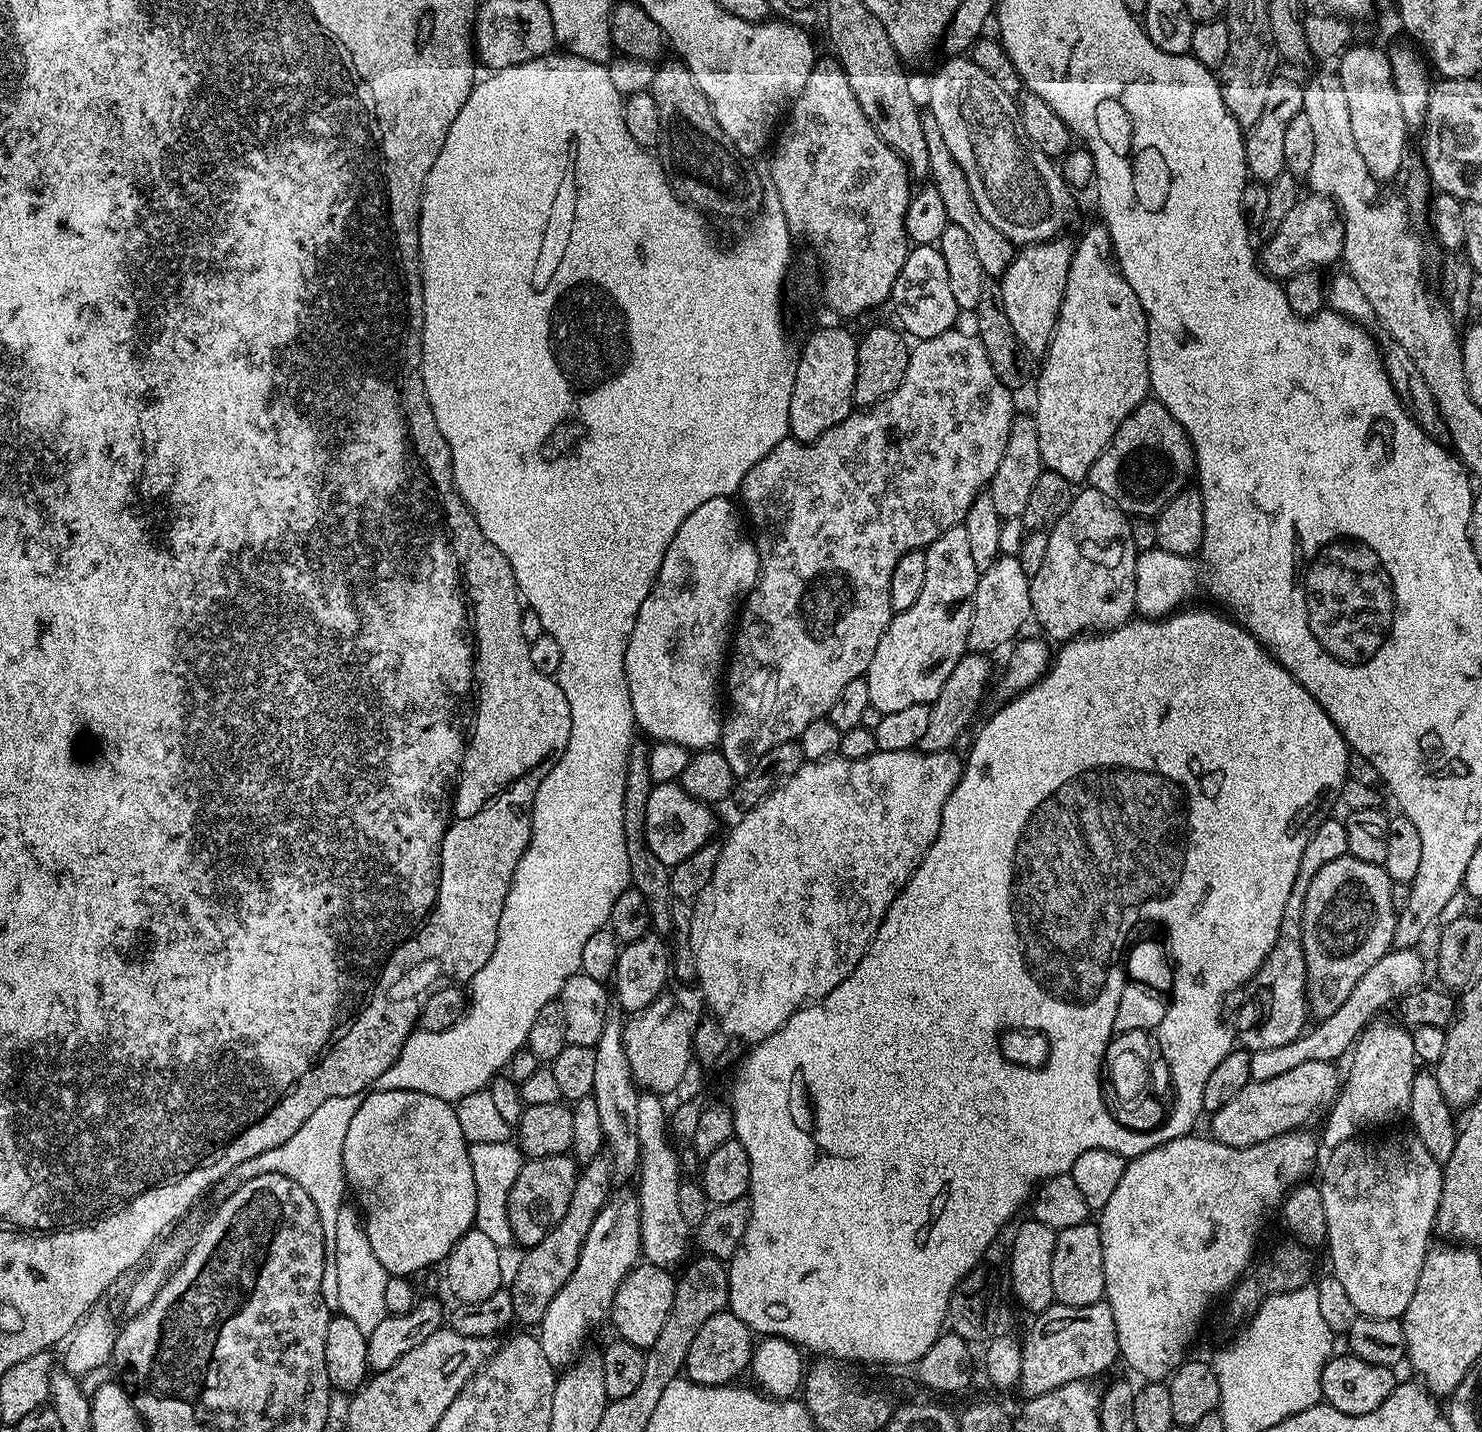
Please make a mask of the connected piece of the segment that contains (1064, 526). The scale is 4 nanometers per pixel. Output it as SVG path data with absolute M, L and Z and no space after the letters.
M1084 486L1075 493L1058 526L1050 534L1046 559L1038 574L1030 577L1032 616L1040 623L1043 635L1049 641L1067 642L1097 630L1121 628L1133 619L1136 612L1136 558L1137 550L1132 537L1132 525L1125 512L1097 488Z

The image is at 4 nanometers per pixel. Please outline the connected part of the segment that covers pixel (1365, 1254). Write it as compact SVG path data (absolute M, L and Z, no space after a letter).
M1415 1134L1408 1136L1396 1136L1393 1140L1364 1140L1357 1138L1342 1142L1336 1148L1327 1153L1328 1161L1324 1164L1324 1173L1318 1179L1318 1187L1322 1194L1322 1207L1326 1210L1326 1230L1328 1239L1326 1241L1326 1253L1332 1259L1331 1275L1342 1282L1346 1289L1346 1295L1350 1297L1350 1302L1354 1302L1357 1313L1361 1316L1370 1318L1390 1318L1391 1320L1400 1320L1403 1317L1406 1306L1410 1306L1410 1298L1414 1298L1414 1286L1418 1286L1418 1274L1422 1274L1424 1260L1428 1257L1430 1243L1428 1239L1434 1236L1436 1226L1436 1215L1438 1214L1438 1202L1442 1198L1442 1182L1444 1181L1444 1169L1432 1157L1430 1150L1422 1146L1422 1142Z

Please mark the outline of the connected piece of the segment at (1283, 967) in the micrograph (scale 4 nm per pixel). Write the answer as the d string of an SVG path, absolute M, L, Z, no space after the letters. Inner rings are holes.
M1343 819L1324 820L1317 826L1316 833L1308 836L1302 862L1298 866L1298 878L1294 878L1294 890L1290 890L1286 910L1282 910L1282 926L1278 930L1276 944L1256 971L1254 983L1251 985L1252 997L1248 1000L1249 1012L1240 1024L1239 1043L1251 1053L1286 1046L1305 1031L1304 1023L1310 1020L1308 975L1306 958L1302 950L1302 910L1306 906L1306 890L1310 890L1314 874L1318 874L1318 870L1322 870L1326 862L1334 862L1334 858L1347 855L1346 826Z

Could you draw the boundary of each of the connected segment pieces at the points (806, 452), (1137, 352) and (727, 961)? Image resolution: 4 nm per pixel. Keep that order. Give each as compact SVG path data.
M953 330L938 334L934 338L916 340L911 345L902 382L885 400L863 410L853 410L845 420L838 422L838 426L830 426L826 434L808 444L791 438L778 442L778 446L774 446L774 450L770 450L770 454L766 454L766 458L762 458L762 462L758 462L754 470L746 474L738 496L747 519L750 524L752 519L752 524L756 527L754 543L760 559L760 578L738 612L738 623L730 644L730 659L726 664L728 712L726 708L726 715L720 725L718 745L718 751L726 758L726 762L730 762L730 770L734 770L737 778L750 774L750 770L758 762L758 758L766 754L766 750L774 750L774 746L779 744L799 741L802 730L806 730L810 722L827 717L830 706L834 706L834 698L838 698L846 682L854 682L854 678L867 673L874 658L874 650L878 650L878 642L894 615L890 606L890 574L894 574L898 558L902 558L902 554L907 552L927 548L946 530L956 524L963 524L974 498L981 495L991 484L998 470L998 462L1002 462L1002 454L1006 454L1012 417L1017 415L1018 408L1012 405L1013 389L1007 388L998 378L998 374L994 374L994 366L990 366L986 346L982 346L979 335L969 332Z
M1096 222L1074 244L1070 274L1066 278L1066 294L1062 298L1056 329L1048 350L1042 357L1044 365L1036 380L1036 409L1038 450L1047 471L1062 474L1073 482L1087 481L1090 466L1106 450L1118 426L1126 422L1135 408L1150 396L1148 373L1148 319L1138 302L1138 294L1126 282L1115 263L1112 239L1103 223Z
M907 748L906 750L890 750L889 752L881 752L877 750L874 754L870 754L870 758L858 758L857 760L846 760L843 756L837 754L827 760L810 760L797 770L793 776L789 776L779 786L773 788L772 793L761 802L757 808L747 809L743 813L744 816L732 828L732 833L720 844L720 853L718 854L718 866L714 866L714 874L710 878L710 882L706 882L706 886L701 892L695 893L694 900L696 905L692 908L692 917L688 920L686 931L688 933L688 941L694 950L694 962L696 963L696 980L700 984L700 992L704 995L704 1000L708 1003L711 1019L720 1025L720 1029L726 1033L733 1041L745 1040L745 1045L751 1046L761 1044L766 1038L770 1038L770 1034L774 1034L779 1030L785 1022L791 1018L798 1010L809 1008L811 1004L817 1004L822 998L826 998L826 994L830 994L830 990L834 990L834 986L838 986L846 978L850 978L850 974L858 966L860 959L866 954L866 950L870 946L870 942L876 937L878 926L882 926L882 922L886 918L886 914L890 910L890 906L894 902L894 898L904 887L909 878L914 874L914 870L922 862L922 858L930 850L932 843L936 841L936 835L940 829L942 822L942 806L946 806L946 798L950 798L950 794L954 790L954 786L958 786L960 776L964 773L964 765L961 757L955 756L955 751L946 752L921 752L916 748Z

